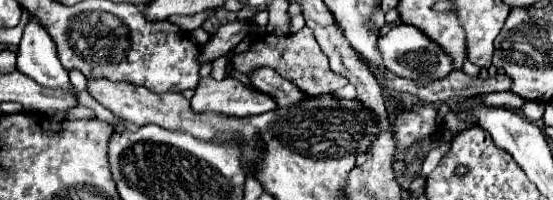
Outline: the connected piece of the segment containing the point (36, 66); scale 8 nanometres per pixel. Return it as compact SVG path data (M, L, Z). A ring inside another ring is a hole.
M33 16L25 26L25 34L19 44L17 70L33 78L41 86L67 88L75 94L75 88L71 86L65 68L61 68L61 62L57 60L53 40L45 36L45 30L41 28L41 24L37 24L37 20L33 20Z

